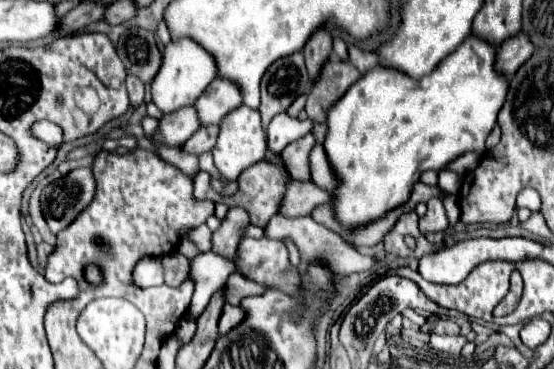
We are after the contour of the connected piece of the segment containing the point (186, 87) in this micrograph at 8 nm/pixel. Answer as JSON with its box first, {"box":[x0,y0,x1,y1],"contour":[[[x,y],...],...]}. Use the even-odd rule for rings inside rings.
{"box":[151,38,219,114],"contour":[[[181,38],[177,42],[171,42],[165,46],[161,70],[157,74],[157,80],[153,80],[153,84],[151,84],[153,104],[157,104],[157,108],[163,110],[163,114],[169,114],[169,112],[179,110],[189,104],[195,104],[195,100],[203,94],[203,90],[217,76],[219,74],[217,74],[215,58],[205,48],[201,48],[197,42],[193,42],[191,38]]]}

